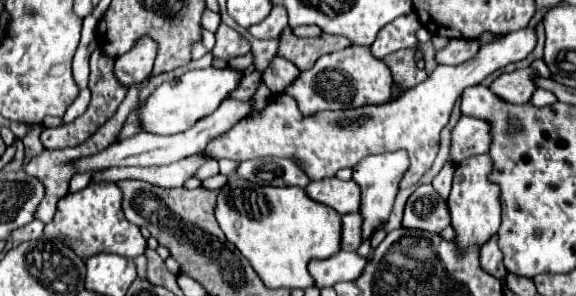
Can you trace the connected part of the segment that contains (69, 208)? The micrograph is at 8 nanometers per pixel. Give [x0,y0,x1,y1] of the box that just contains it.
[45,183,147,259]

